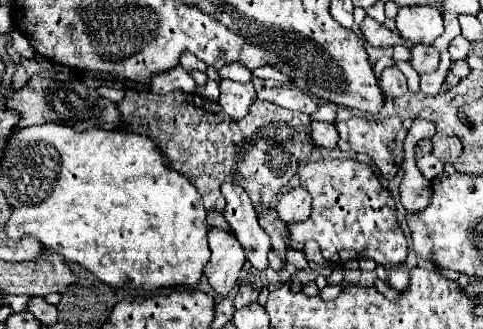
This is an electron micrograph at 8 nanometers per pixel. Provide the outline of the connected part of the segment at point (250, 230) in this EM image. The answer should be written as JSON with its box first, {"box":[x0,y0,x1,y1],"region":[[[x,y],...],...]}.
{"box":[222,182,270,270],"region":[[[224,182],[222,196],[226,198],[224,218],[232,226],[236,238],[246,250],[246,258],[252,262],[254,268],[266,270],[268,268],[268,252],[270,252],[270,236],[260,228],[256,210],[250,202],[246,190],[238,184]]]}

